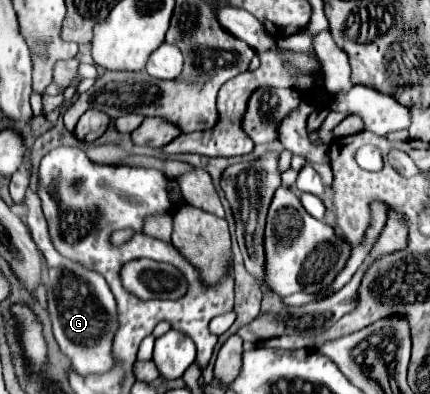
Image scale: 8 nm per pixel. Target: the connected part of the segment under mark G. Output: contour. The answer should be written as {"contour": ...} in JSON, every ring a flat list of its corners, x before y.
{"contour":[[30,189,26,191,24,203,28,205,26,225,48,265,46,295,48,295,48,313,50,313,56,343,60,345,60,351,70,359,72,369,78,375,108,373,118,363,112,353,114,335,118,331,118,311,116,311,114,295,112,295,108,283,100,277,100,273,60,255,54,249,46,219,40,209,40,199,34,191,30,191]]}

